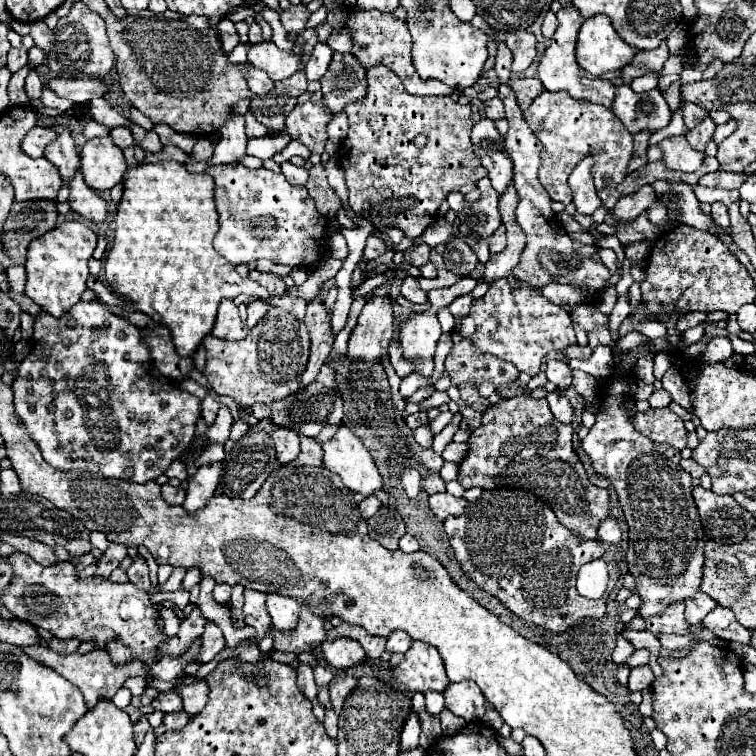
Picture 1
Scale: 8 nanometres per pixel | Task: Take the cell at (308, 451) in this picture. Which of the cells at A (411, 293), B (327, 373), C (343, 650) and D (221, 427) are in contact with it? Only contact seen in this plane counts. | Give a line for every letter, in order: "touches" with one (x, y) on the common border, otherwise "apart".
A: apart
B: touches (307, 436)
C: apart
D: apart

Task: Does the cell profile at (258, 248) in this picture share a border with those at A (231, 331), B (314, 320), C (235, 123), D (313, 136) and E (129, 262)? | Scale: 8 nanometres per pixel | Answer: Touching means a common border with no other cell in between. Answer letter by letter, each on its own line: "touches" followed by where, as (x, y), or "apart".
A: apart
B: apart
C: touches (223, 163)
D: apart
E: touches (219, 221)

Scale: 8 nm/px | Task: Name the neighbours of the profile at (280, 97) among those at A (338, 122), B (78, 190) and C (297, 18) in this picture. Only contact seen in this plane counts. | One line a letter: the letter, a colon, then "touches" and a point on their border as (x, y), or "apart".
A: apart
B: apart
C: apart

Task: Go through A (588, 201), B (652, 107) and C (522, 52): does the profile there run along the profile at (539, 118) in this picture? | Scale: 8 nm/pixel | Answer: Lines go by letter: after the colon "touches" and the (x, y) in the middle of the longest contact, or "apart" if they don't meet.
A: touches (590, 174)
B: touches (620, 121)
C: apart

